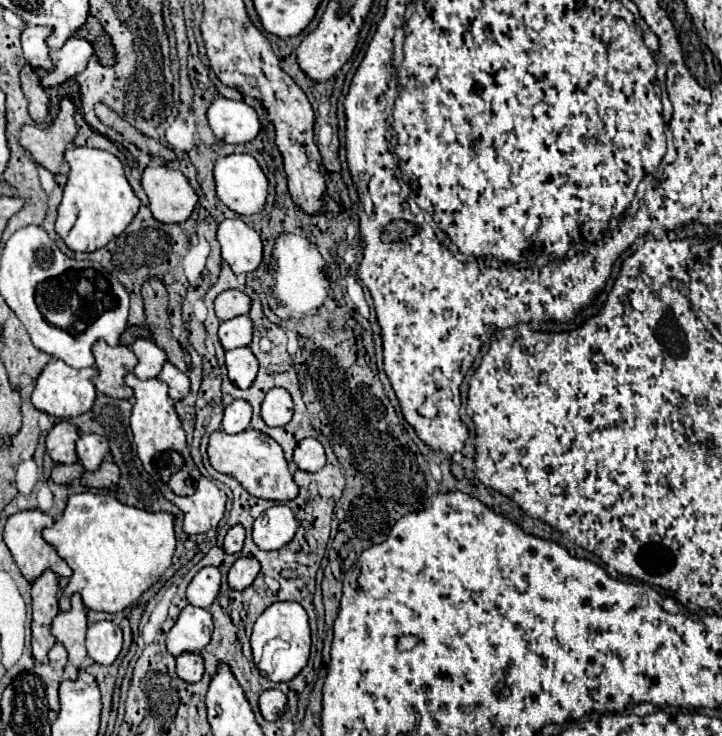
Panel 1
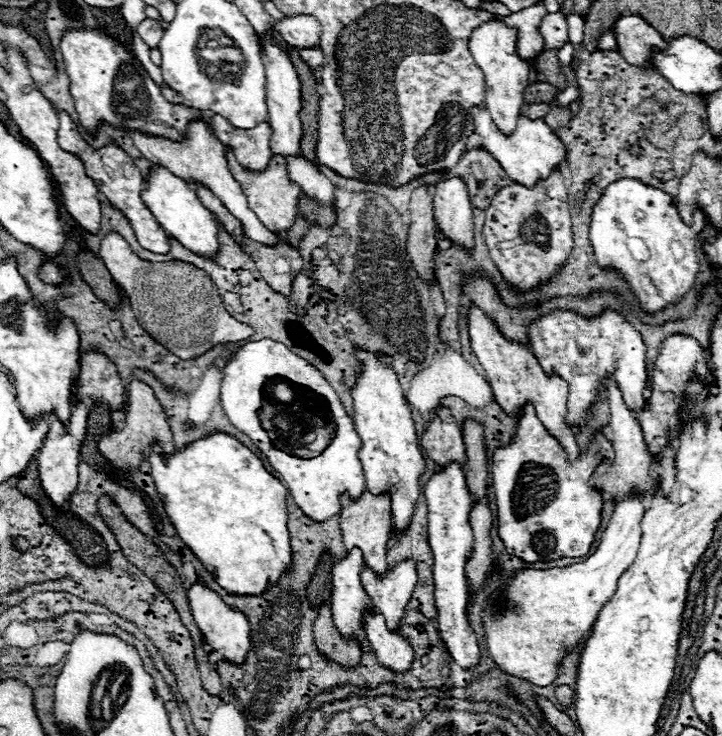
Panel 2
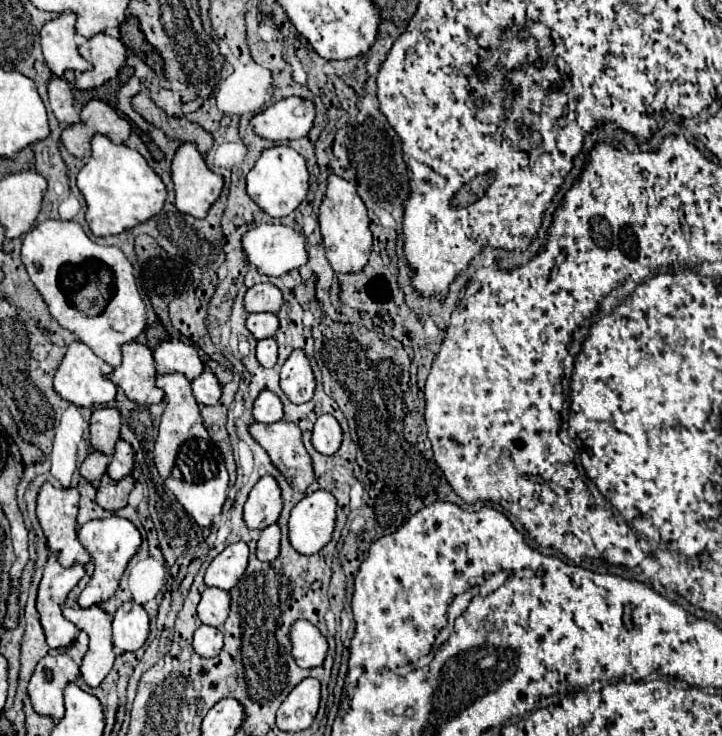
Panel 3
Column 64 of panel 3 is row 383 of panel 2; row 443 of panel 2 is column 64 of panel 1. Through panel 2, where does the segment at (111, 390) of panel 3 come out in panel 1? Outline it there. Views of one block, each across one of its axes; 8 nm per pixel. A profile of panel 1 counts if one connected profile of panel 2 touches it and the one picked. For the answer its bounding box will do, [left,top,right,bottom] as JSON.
[32,360,96,418]

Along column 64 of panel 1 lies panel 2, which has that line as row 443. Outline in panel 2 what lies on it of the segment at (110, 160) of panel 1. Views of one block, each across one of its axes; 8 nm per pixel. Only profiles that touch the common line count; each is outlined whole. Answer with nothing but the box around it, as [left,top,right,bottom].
[148,432,292,596]

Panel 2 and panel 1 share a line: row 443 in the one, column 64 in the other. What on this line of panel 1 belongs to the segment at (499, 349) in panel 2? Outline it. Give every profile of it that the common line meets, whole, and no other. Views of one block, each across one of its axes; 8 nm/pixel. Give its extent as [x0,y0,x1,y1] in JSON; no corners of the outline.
[4,510,72,582]

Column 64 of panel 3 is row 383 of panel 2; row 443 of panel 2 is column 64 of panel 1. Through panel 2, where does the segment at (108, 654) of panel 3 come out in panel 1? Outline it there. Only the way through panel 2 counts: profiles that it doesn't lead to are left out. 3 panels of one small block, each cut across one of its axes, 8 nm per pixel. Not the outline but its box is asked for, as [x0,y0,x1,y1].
[52,594,88,678]

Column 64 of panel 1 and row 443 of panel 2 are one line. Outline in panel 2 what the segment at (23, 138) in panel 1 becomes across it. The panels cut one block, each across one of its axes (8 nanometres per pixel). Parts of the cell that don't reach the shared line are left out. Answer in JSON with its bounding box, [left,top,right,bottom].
[98,380,174,474]

